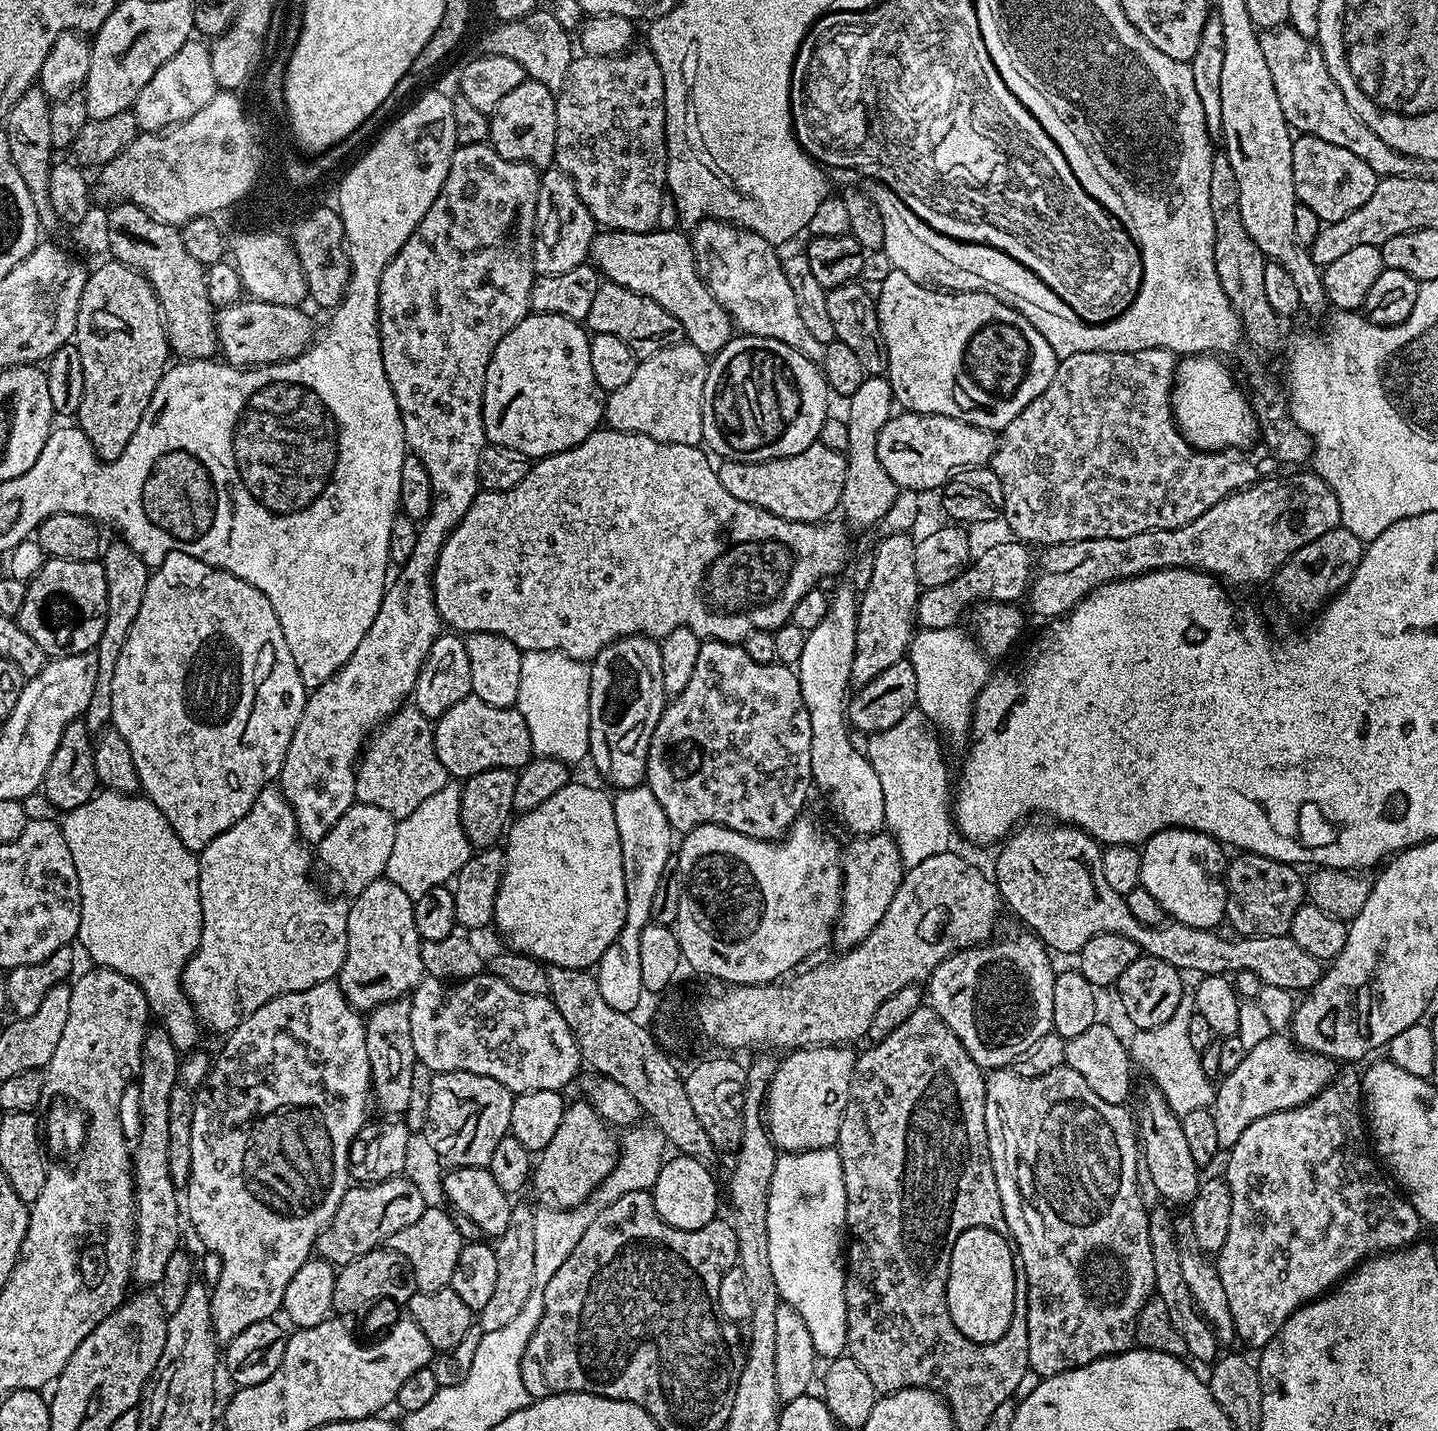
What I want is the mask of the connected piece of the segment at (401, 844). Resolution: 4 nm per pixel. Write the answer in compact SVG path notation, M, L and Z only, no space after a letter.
M449 782L442 790L438 790L438 794L430 794L430 798L426 798L426 802L422 802L414 814L403 817L396 825L394 848L383 875L394 882L394 886L406 890L414 902L432 888L441 887L445 883L444 876L455 877L474 854L460 817L461 797L461 785Z

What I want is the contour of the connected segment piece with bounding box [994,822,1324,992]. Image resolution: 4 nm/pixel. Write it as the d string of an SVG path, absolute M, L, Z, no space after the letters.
M1071 822L1059 823L1028 824L1025 828L1017 827L1003 841L1004 849L996 860L996 876L994 875L999 899L1005 900L1009 910L1024 923L1023 927L1031 930L1043 942L1045 948L1053 953L1079 953L1080 948L1086 946L1086 942L1090 942L1090 938L1103 932L1113 932L1130 938L1130 942L1140 947L1143 955L1162 958L1162 962L1170 962L1170 966L1181 969L1185 973L1198 972L1196 974L1200 976L1227 975L1249 970L1259 979L1261 985L1277 986L1291 992L1311 991L1324 975L1323 963L1306 953L1306 950L1302 950L1291 935L1239 937L1232 942L1218 936L1220 934L1217 931L1207 928L1186 926L1175 922L1168 922L1155 928L1138 922L1138 918L1130 914L1130 906L1126 906L1124 897L1118 894L1118 890L1113 890L1102 875L1101 845L1083 828Z

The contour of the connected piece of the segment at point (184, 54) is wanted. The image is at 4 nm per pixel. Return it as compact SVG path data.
M193 38L188 40L142 86L142 94L138 94L134 105L136 122L140 132L161 132L164 129L179 123L181 120L198 114L217 94L216 79L214 78L214 66L210 66L212 57L209 45L203 39Z

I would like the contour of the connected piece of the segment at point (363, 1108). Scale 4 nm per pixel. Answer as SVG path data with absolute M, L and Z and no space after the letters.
M331 979L331 980L323 980L323 981L322 981L322 982L318 982L318 983L317 983L317 984L315 984L315 985L314 985L314 986L310 986L310 987L309 987L309 988L307 988L307 989L306 989L306 991L304 991L304 992L291 992L291 993L290 993L290 994L282 994L282 995L281 995L281 996L279 996L279 997L278 997L278 998L274 998L274 999L273 999L273 1000L271 1000L271 1001L270 1001L270 1002L266 1002L266 1006L258 1006L258 1010L254 1010L254 1014L250 1014L250 1015L249 1015L249 1016L248 1016L248 1017L246 1017L246 1018L245 1018L245 1019L244 1019L244 1021L243 1021L243 1022L242 1022L242 1023L240 1023L240 1025L238 1025L238 1026L237 1026L237 1027L236 1027L236 1029L234 1029L234 1030L233 1030L233 1031L232 1031L232 1032L229 1032L229 1033L227 1033L227 1036L226 1036L226 1039L225 1039L225 1040L228 1040L228 1041L226 1041L226 1042L225 1042L225 1044L224 1044L224 1045L222 1045L222 1046L221 1046L221 1048L220 1048L220 1053L218 1053L218 1054L217 1054L217 1056L214 1056L214 1059L213 1059L213 1060L212 1060L212 1061L211 1061L211 1064L210 1064L210 1067L209 1067L209 1070L208 1070L208 1076L207 1076L207 1078L205 1078L205 1080L204 1080L204 1082L203 1082L203 1084L201 1084L201 1085L200 1085L200 1087L199 1087L199 1089L198 1089L198 1091L197 1091L197 1092L196 1092L196 1093L195 1093L195 1096L194 1096L194 1099L195 1099L195 1102L196 1102L196 1105L195 1105L195 1106L194 1106L194 1118L193 1118L193 1119L192 1119L192 1133L191 1133L191 1134L190 1134L190 1172L189 1172L189 1174L188 1174L188 1186L187 1186L187 1189L186 1189L186 1195L188 1195L188 1208L187 1208L187 1204L186 1204L186 1220L187 1220L187 1223L188 1223L188 1220L189 1220L189 1222L190 1222L190 1223L192 1223L192 1228L193 1228L193 1230L194 1230L194 1231L196 1231L196 1236L197 1236L197 1238L198 1238L198 1239L200 1239L200 1240L201 1240L201 1242L202 1242L202 1243L204 1243L204 1244L205 1244L205 1246L206 1246L206 1247L208 1247L208 1248L209 1248L209 1250L210 1250L210 1251L212 1251L212 1252L213 1252L213 1254L214 1254L214 1255L216 1255L216 1256L217 1256L217 1258L218 1258L218 1259L220 1259L220 1277L218 1277L218 1278L217 1278L217 1280L216 1280L216 1289L215 1289L215 1288L214 1288L214 1287L213 1287L213 1288L212 1288L212 1289L211 1289L211 1292L210 1292L210 1295L211 1295L211 1298L212 1298L212 1328L213 1328L213 1329L214 1329L214 1331L216 1331L216 1338L217 1338L217 1341L220 1341L220 1342L227 1342L227 1341L229 1341L229 1340L232 1340L232 1339L234 1339L234 1337L235 1337L235 1336L237 1336L237 1335L238 1335L238 1334L242 1334L242 1330L246 1330L246 1326L250 1326L250 1325L251 1325L251 1324L253 1324L253 1323L254 1323L254 1322L262 1322L262 1321L263 1321L263 1320L270 1320L270 1319L273 1319L273 1317L275 1317L275 1316L276 1316L276 1315L277 1315L277 1314L276 1314L276 1313L275 1313L275 1312L277 1312L277 1313L279 1313L279 1312L280 1312L280 1311L281 1311L281 1308L282 1308L282 1305L283 1305L283 1302L284 1302L284 1295L285 1295L285 1294L286 1294L286 1286L290 1286L290 1278L294 1278L294 1274L298 1274L298 1270L299 1270L299 1269L300 1269L300 1268L301 1268L301 1266L302 1266L302 1265L303 1265L303 1264L305 1264L305 1263L306 1263L306 1261L307 1261L307 1260L308 1260L308 1259L310 1259L310 1257L311 1257L311 1256L312 1256L312 1255L313 1255L313 1252L314 1252L314 1249L315 1249L315 1248L316 1248L316 1239L318 1239L318 1237L320 1237L320 1233L321 1233L321 1232L323 1232L323 1231L324 1231L324 1229L325 1229L325 1228L327 1228L327 1227L328 1227L328 1225L329 1225L329 1224L331 1224L331 1222L332 1222L332 1219L333 1219L333 1218L334 1218L334 1210L338 1210L338 1202L342 1202L342 1194L343 1194L343 1193L344 1193L344 1191L345 1191L345 1190L347 1190L347 1188L348 1188L348 1187L350 1187L350 1159L349 1159L349 1160L348 1160L348 1151L350 1151L350 1150L351 1150L351 1148L352 1148L352 1143L354 1143L354 1142L355 1142L355 1140L356 1140L356 1135L358 1135L358 1134L359 1134L359 1132L360 1132L360 1127L362 1127L362 1126L363 1126L363 1124L364 1124L364 1119L366 1119L366 1118L367 1118L367 1116L368 1116L368 1100L369 1100L369 1104L370 1104L370 1097L371 1097L371 1096L372 1096L372 1095L373 1095L373 1092L374 1092L374 1091L373 1091L373 1089L372 1089L372 1071L371 1071L371 1070L370 1070L370 1058L369 1058L369 1057L368 1057L368 1055L367 1055L367 1054L366 1054L366 1030L365 1030L365 1029L364 1029L364 1025L365 1025L365 1021L364 1021L364 1020L363 1020L363 1019L362 1019L362 1016L361 1016L361 1013L360 1013L360 1012L359 1012L359 1011L357 1011L357 1009L355 1009L355 1008L353 1008L353 1007L352 1007L352 1003L351 1003L351 1002L350 1002L350 1001L349 1001L349 1000L347 1000L347 998L345 998L345 997L344 997L344 991L343 991L343 990L341 990L341 989L340 989L340 986L339 986L339 983L337 983L337 981L336 981L336 980L335 980L335 979Z

